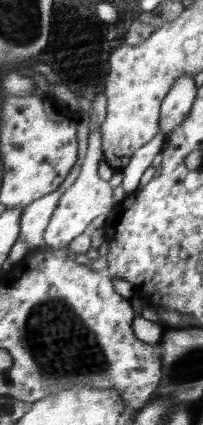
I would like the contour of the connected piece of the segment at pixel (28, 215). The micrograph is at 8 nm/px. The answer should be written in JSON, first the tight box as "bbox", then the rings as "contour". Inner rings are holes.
{"bbox":[20,147,87,252],"contour":[[[79,147],[79,159],[77,159],[75,167],[71,168],[71,173],[67,175],[67,179],[64,179],[55,191],[43,195],[43,197],[32,201],[23,208],[20,221],[20,237],[25,240],[31,252],[46,248],[43,232],[45,232],[45,228],[47,228],[47,224],[49,224],[49,220],[51,220],[51,216],[64,191],[67,191],[77,179],[83,160],[85,160],[85,149],[87,147]]]}

